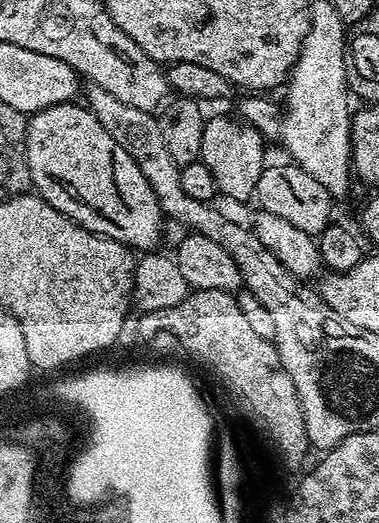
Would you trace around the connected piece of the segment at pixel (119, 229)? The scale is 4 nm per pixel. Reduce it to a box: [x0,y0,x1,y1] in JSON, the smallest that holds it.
[25,104,163,251]

